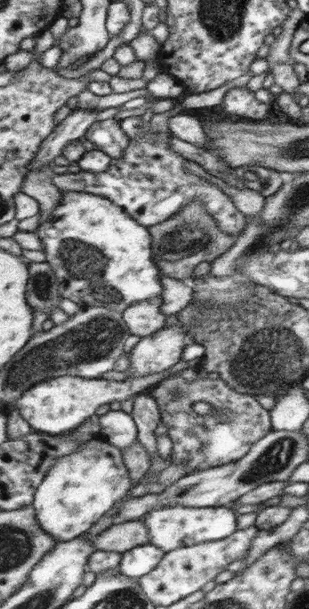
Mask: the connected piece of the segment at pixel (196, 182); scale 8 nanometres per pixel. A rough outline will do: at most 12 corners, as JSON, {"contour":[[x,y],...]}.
{"contour":[[154,134],[106,171],[58,174],[149,228],[197,199],[226,233],[248,217]]}

